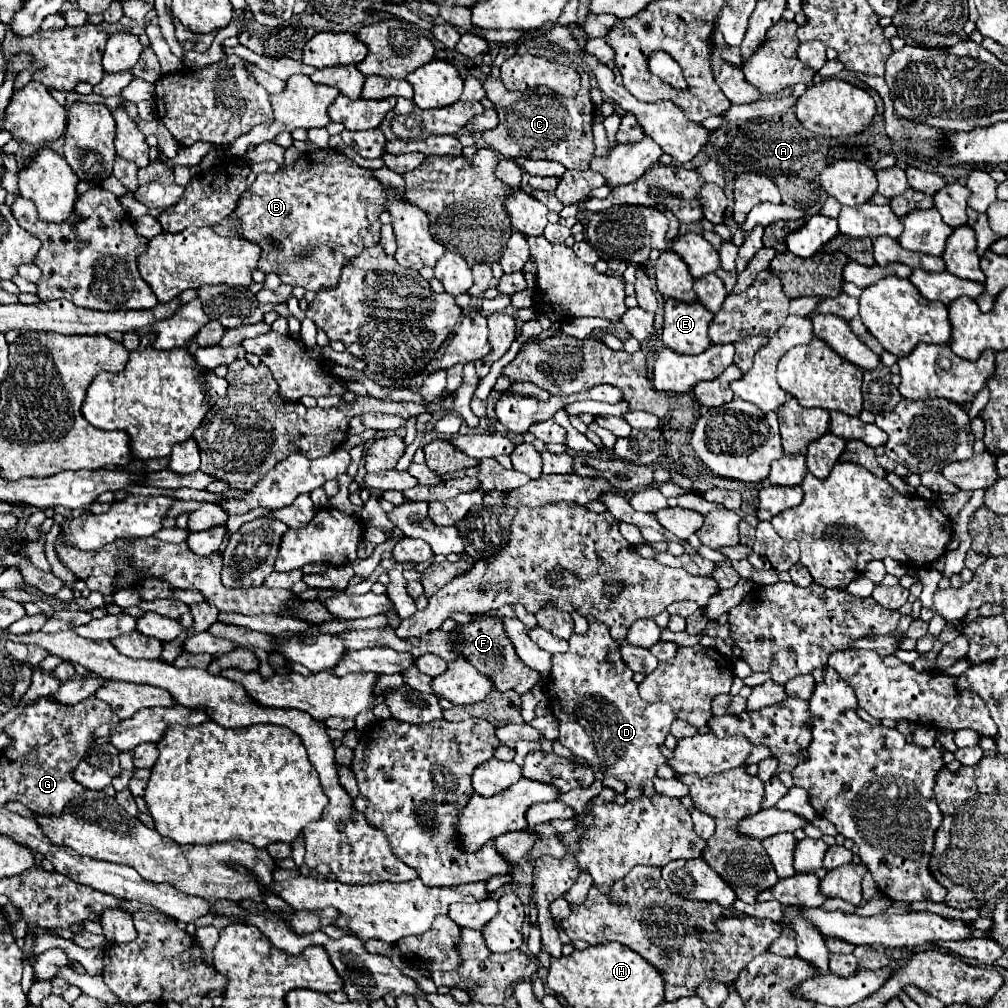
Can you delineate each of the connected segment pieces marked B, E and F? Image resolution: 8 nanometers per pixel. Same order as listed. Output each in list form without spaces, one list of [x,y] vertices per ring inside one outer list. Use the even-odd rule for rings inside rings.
[[[316,150],[316,152],[310,152],[306,156],[302,156],[294,166],[282,166],[278,172],[274,174],[268,174],[268,172],[260,172],[254,180],[254,184],[250,188],[246,188],[246,192],[240,196],[238,200],[238,206],[236,206],[236,212],[240,212],[240,218],[244,220],[244,238],[248,240],[256,240],[256,244],[260,244],[262,248],[262,254],[260,254],[260,264],[258,264],[258,270],[262,272],[276,272],[280,276],[280,280],[284,284],[290,284],[290,286],[302,286],[306,290],[318,290],[320,286],[332,286],[336,284],[336,280],[340,278],[340,268],[344,266],[344,262],[352,256],[356,256],[356,252],[360,252],[362,248],[370,248],[370,246],[376,246],[378,240],[380,240],[380,212],[384,212],[384,186],[364,168],[360,168],[352,158],[348,158],[346,154],[338,152],[338,150]],[[268,236],[276,236],[276,240],[280,240],[280,250],[278,248],[272,248],[272,244],[268,244]]]
[[[668,298],[664,304],[662,340],[668,348],[680,354],[700,354],[712,344],[708,336],[712,318],[714,314],[698,302],[686,304]]]
[[[474,618],[474,622],[466,626],[456,628],[460,632],[460,654],[478,668],[478,672],[484,672],[488,678],[492,678],[496,690],[506,692],[506,690],[516,690],[518,694],[530,692],[538,682],[540,682],[540,672],[528,668],[514,652],[512,642],[508,636],[504,636],[504,630],[500,628],[500,620],[496,618]]]

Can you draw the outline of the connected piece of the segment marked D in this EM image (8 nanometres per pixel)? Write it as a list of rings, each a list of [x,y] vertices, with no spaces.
[[[588,616],[588,630],[584,634],[572,634],[568,638],[568,652],[554,654],[552,656],[552,670],[550,670],[550,684],[548,684],[548,698],[552,704],[554,716],[560,720],[560,736],[558,742],[568,748],[580,762],[590,764],[594,768],[600,768],[618,780],[628,782],[630,780],[654,780],[660,766],[666,764],[666,758],[662,754],[664,738],[670,734],[670,726],[676,720],[672,708],[668,704],[650,704],[644,702],[638,694],[638,684],[632,680],[634,672],[628,668],[628,664],[622,660],[620,654],[620,642],[612,640],[610,628],[596,620],[594,616]]]

